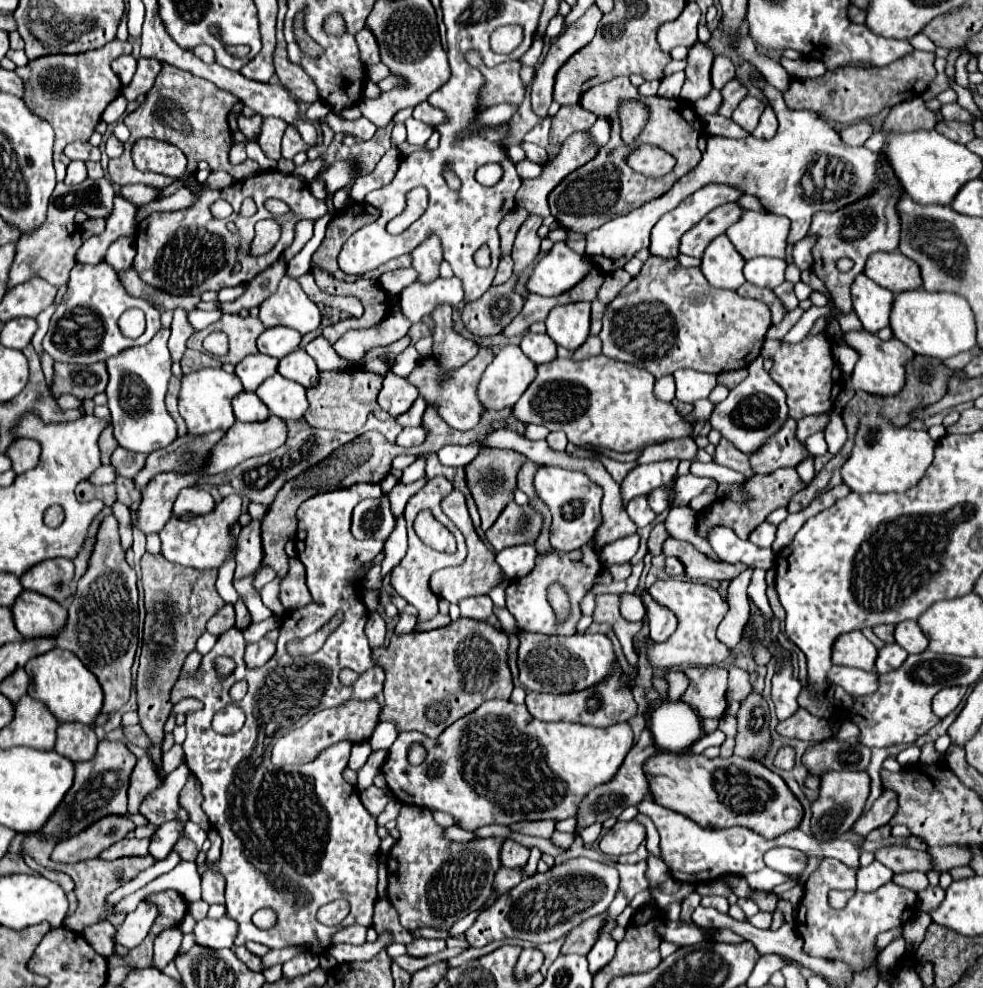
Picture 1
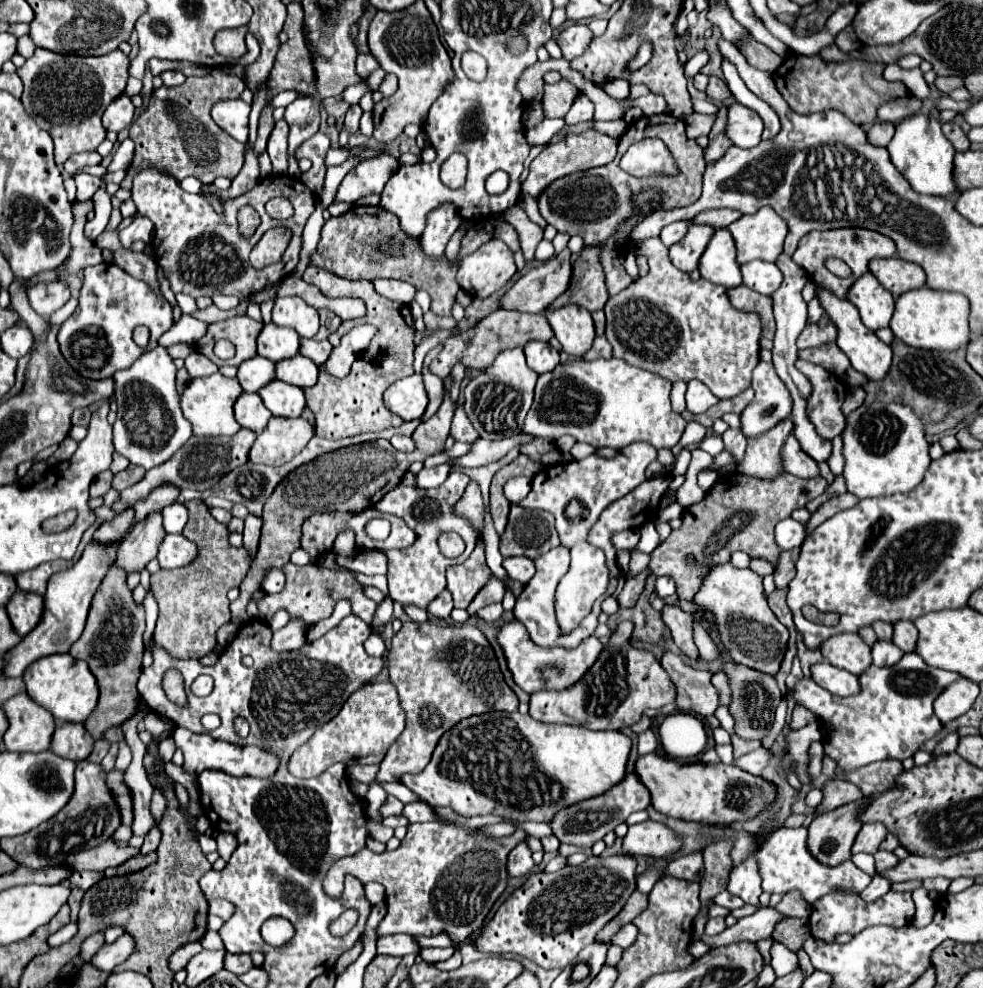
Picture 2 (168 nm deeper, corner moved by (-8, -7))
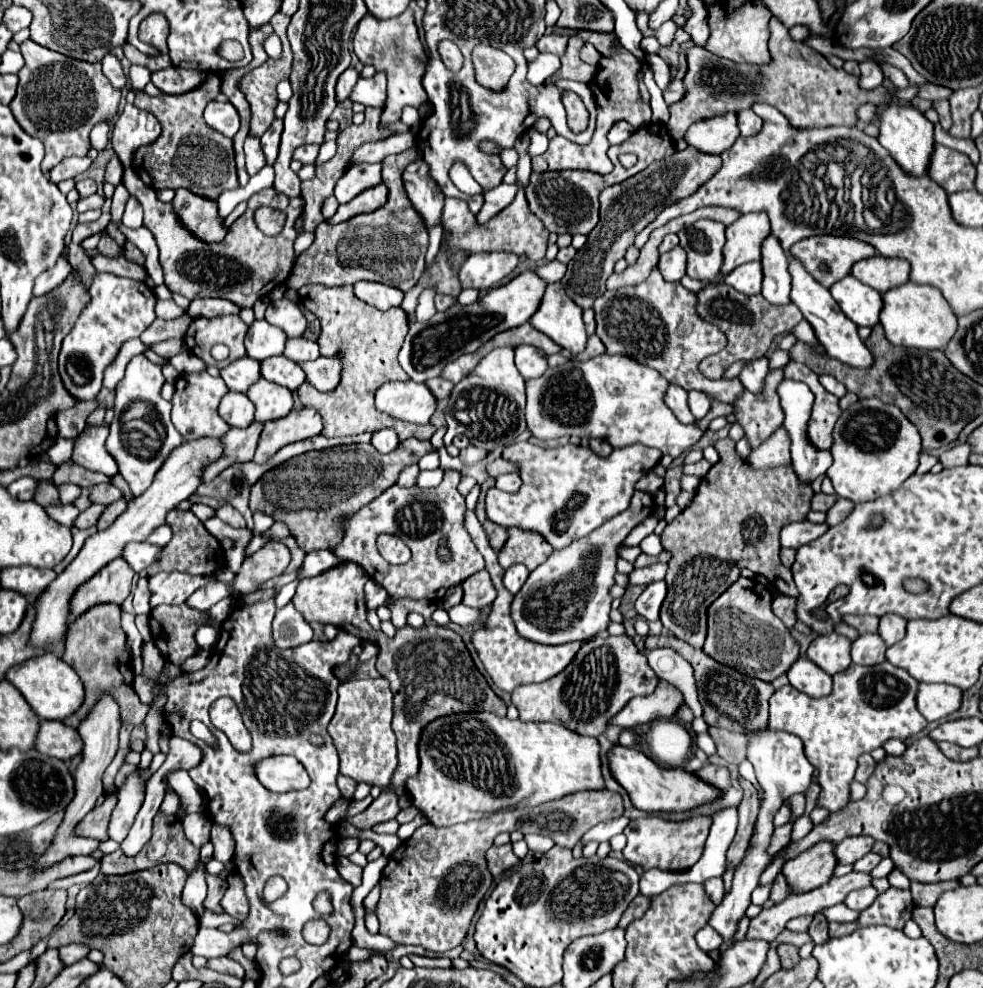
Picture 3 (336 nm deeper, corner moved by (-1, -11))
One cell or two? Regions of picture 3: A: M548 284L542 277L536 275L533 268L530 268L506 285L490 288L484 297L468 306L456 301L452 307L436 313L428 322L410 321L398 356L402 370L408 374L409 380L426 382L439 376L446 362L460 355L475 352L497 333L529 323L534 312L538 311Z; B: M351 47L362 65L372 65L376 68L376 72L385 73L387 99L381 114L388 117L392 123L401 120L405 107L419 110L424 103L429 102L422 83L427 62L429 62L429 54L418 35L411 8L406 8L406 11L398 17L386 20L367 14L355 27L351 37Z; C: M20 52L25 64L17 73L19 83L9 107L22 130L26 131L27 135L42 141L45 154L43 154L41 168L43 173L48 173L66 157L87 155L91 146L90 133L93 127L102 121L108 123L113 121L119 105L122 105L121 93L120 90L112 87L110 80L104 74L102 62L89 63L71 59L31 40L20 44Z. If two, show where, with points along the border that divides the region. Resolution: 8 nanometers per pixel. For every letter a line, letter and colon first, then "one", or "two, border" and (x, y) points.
A: one
B: one
C: one

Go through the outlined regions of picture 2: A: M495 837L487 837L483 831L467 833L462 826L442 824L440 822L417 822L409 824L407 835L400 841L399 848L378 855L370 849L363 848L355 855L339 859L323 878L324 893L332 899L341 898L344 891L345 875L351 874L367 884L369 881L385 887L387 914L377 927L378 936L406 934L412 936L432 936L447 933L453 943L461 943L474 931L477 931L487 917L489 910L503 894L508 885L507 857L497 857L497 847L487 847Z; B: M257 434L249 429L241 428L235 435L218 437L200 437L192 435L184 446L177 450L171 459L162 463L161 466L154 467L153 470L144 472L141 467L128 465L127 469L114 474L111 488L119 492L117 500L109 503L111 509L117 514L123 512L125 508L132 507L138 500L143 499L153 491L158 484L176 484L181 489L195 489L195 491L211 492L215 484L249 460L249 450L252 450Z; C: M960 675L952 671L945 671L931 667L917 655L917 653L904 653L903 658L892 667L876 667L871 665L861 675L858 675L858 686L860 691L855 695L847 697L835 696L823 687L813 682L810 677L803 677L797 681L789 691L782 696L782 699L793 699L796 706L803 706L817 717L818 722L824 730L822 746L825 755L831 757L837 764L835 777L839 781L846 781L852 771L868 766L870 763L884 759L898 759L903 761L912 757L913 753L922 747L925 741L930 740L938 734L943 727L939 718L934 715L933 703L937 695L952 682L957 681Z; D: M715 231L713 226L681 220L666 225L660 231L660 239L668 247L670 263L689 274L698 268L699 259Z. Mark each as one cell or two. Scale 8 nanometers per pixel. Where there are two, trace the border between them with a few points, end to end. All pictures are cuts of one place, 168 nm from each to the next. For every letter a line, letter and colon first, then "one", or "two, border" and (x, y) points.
A: one
B: two, border (146, 472), (139, 480), (119, 492)
C: one
D: two, border (691, 223), (682, 238), (668, 248)

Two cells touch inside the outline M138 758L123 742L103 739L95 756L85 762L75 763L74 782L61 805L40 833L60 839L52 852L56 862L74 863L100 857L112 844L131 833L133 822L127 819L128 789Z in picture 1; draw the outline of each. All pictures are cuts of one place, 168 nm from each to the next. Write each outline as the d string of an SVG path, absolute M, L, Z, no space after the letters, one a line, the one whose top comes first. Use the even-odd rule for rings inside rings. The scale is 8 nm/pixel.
M103 739L99 742L95 756L85 762L75 763L74 782L61 805L48 820L40 833L46 837L56 837L62 841L88 828L93 821L100 820L109 813L128 813L128 789L130 778L136 769L138 758L123 742Z
M109 813L93 821L84 831L60 841L52 852L56 862L74 863L100 857L112 844L116 844L133 830L133 822L121 813Z

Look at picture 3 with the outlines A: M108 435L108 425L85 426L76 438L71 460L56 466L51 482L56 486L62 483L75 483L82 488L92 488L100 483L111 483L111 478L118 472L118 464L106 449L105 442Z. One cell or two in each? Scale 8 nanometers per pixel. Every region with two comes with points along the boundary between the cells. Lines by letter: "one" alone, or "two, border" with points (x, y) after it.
A: two, border (71, 460), (87, 469), (102, 472), (111, 477)

